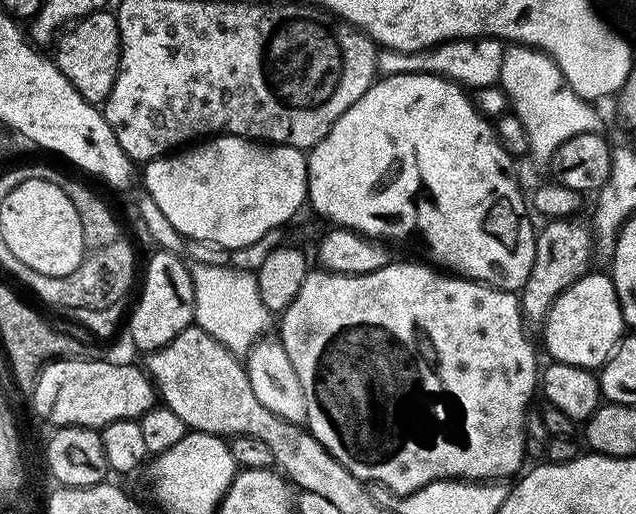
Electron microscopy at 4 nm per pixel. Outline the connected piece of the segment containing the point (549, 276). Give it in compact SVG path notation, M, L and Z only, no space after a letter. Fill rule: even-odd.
M578 218L547 219L543 228L537 229L534 241L536 242L536 258L532 258L532 274L528 274L528 282L517 293L518 305L522 307L522 318L527 325L545 325L546 315L552 310L552 302L568 286L572 286L581 276L591 271L590 247L596 244L591 229L581 224Z

